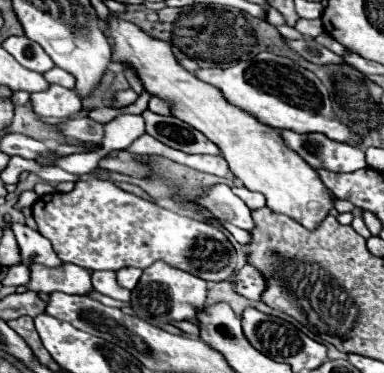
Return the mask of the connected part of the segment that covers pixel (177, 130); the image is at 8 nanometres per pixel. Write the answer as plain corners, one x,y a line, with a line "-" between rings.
147,109
143,113
143,119
147,133
173,149
179,149
183,153
219,155
219,149
215,149
213,141
207,141
207,137
203,137
197,129
191,129
191,125
179,121
173,115
157,115

